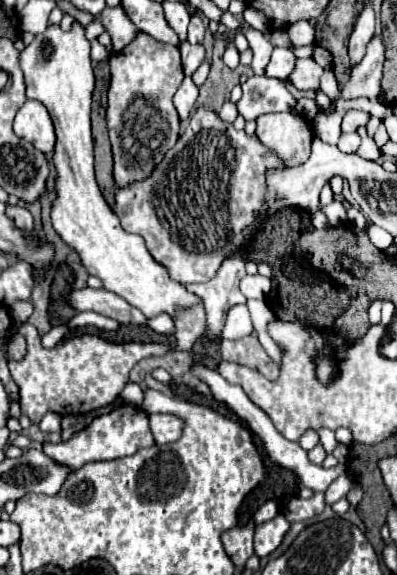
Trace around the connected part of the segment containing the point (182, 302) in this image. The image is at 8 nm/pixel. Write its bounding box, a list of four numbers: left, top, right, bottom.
[20,23,200,317]

